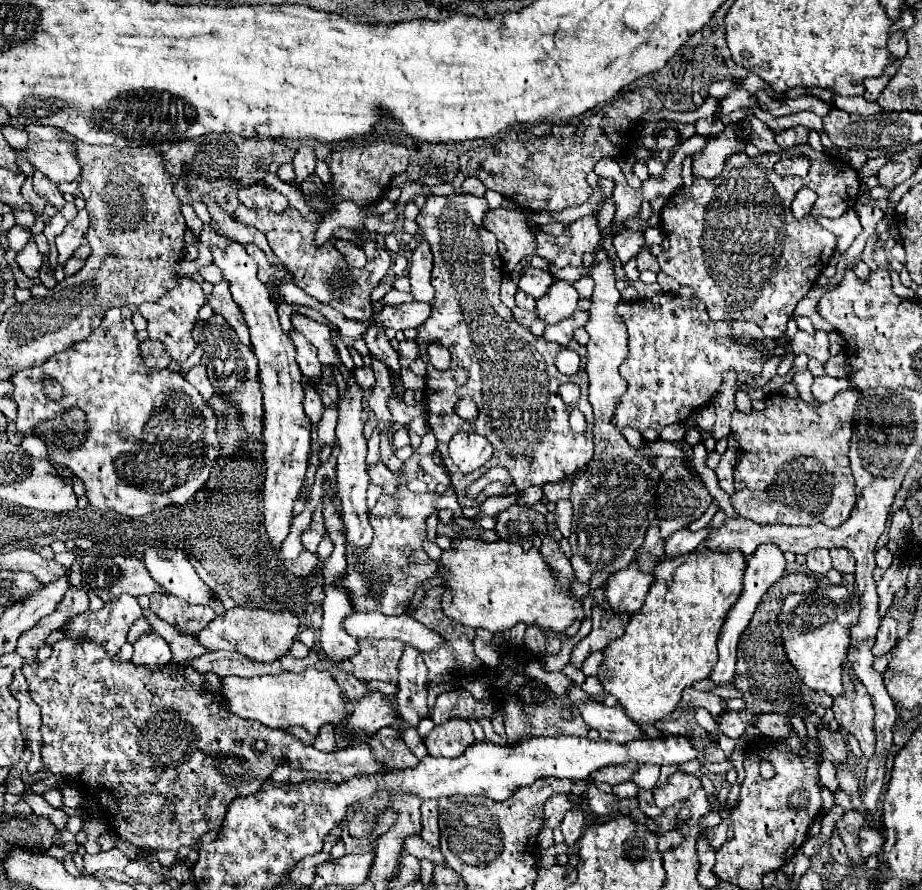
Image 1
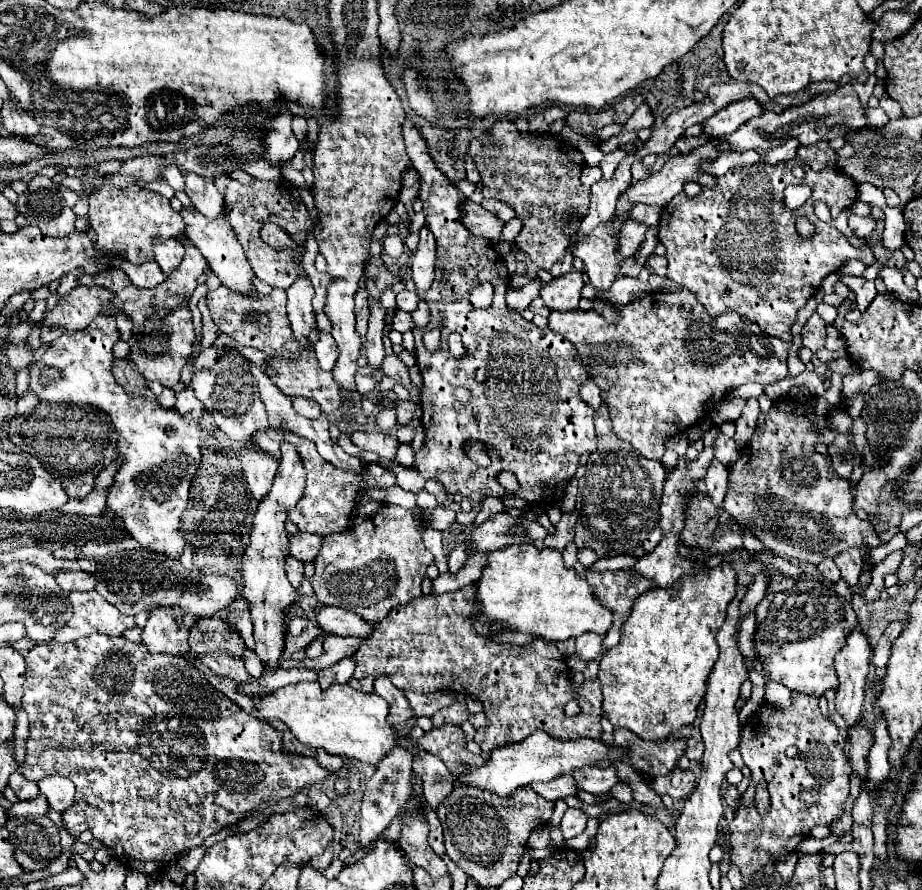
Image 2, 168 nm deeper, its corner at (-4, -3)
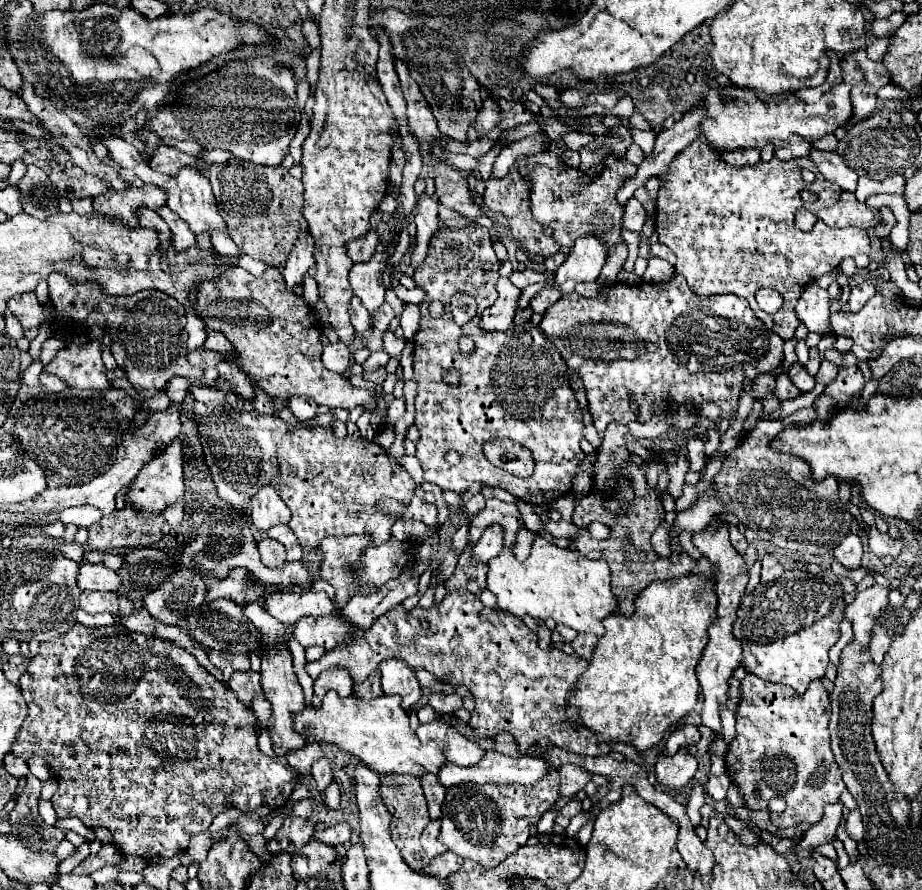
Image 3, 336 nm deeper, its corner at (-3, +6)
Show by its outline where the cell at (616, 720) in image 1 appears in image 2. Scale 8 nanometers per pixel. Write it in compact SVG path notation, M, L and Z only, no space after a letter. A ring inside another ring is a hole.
M626 728L614 730L614 742L620 748L628 750L628 766L636 768L638 772L644 772L654 778L664 776L670 770L676 768L676 762L680 756L684 756L688 744L684 738L678 740L666 740L660 746L656 742L646 742L632 734Z

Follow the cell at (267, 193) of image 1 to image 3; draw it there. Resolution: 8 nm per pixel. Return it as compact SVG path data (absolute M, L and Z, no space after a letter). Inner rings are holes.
M233 159L223 165L209 165L209 179L219 205L221 217L227 221L229 237L235 245L267 267L281 267L301 233L307 233L303 217L303 183L293 179L283 167L255 165L251 161Z

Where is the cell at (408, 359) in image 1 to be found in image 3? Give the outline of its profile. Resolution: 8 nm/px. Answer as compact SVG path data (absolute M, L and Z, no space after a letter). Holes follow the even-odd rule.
M375 351L375 353L369 355L369 359L363 363L363 367L365 367L365 371L377 371L379 367L385 367L389 359L391 359L389 353L385 353L385 351Z

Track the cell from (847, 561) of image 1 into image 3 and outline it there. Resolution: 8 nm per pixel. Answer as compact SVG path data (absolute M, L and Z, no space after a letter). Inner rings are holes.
M851 533L847 535L839 547L835 547L835 559L845 565L847 569L857 569L861 567L861 555L863 555L863 545L859 535Z

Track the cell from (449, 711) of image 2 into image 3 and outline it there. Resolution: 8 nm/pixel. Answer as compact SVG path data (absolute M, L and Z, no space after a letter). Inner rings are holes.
M433 693L429 697L429 705L433 707L435 713L445 715L445 713L455 713L463 705L463 699L457 693L453 693L453 695L437 695L437 693Z

